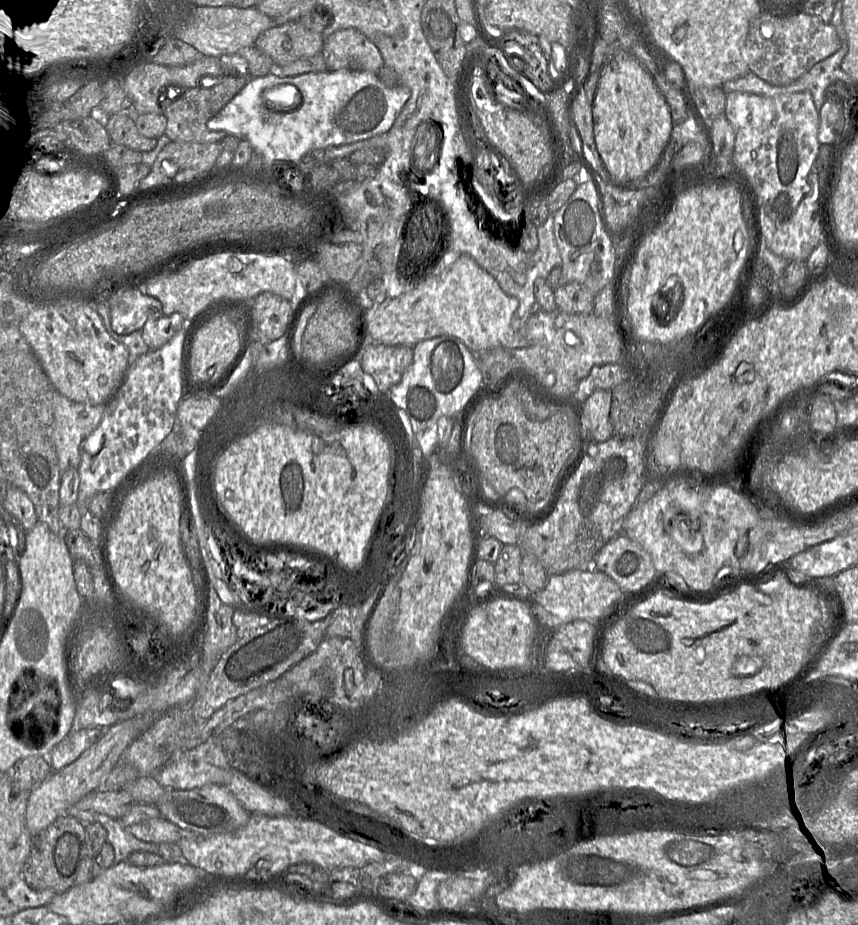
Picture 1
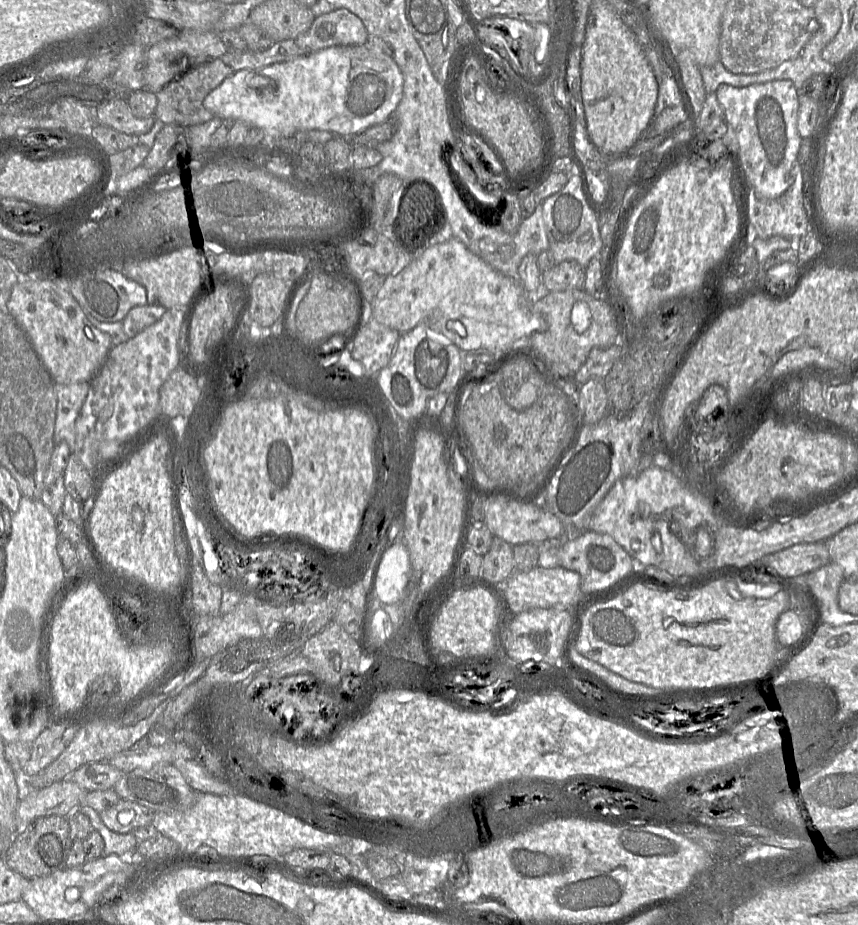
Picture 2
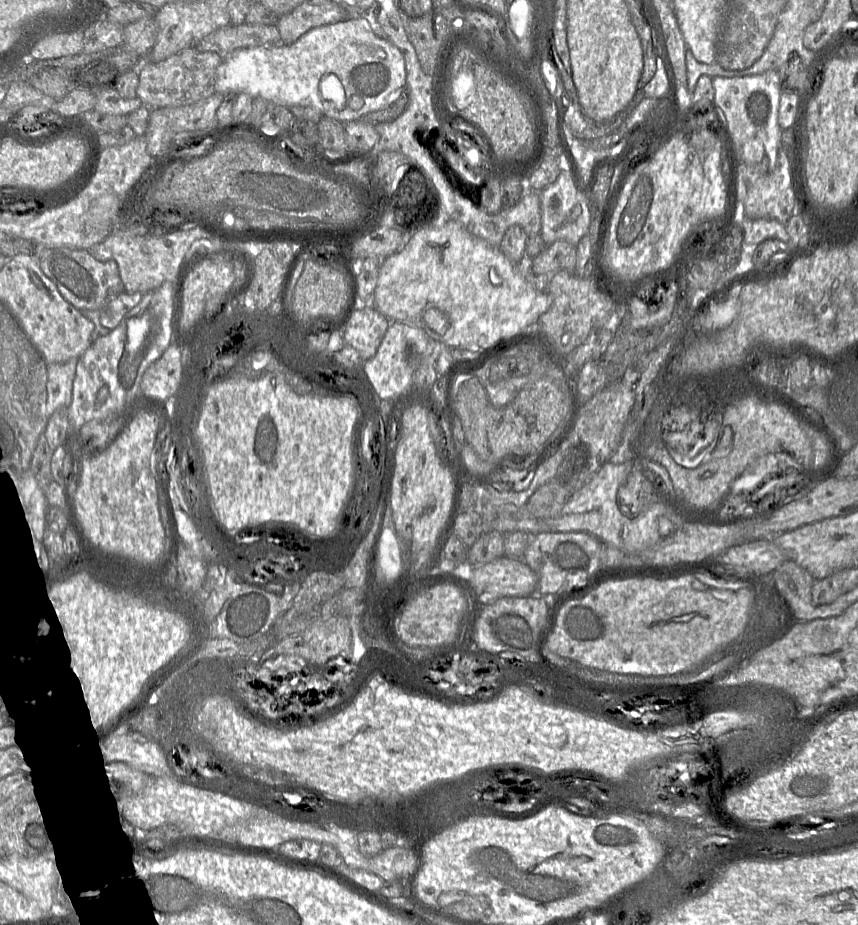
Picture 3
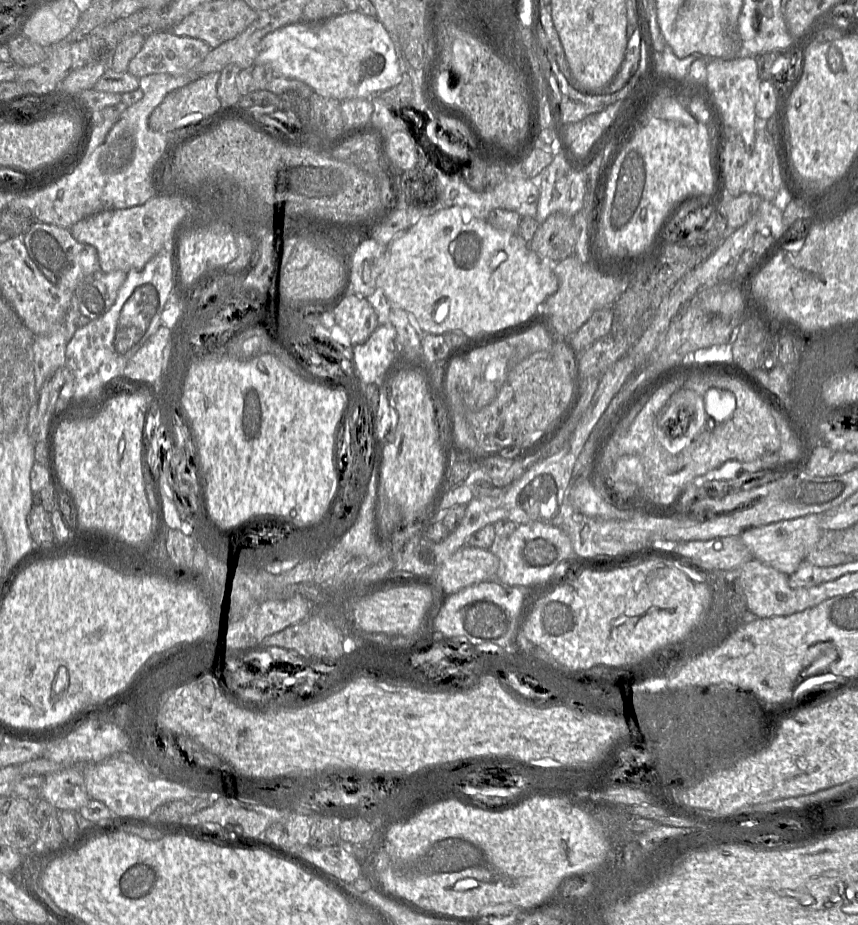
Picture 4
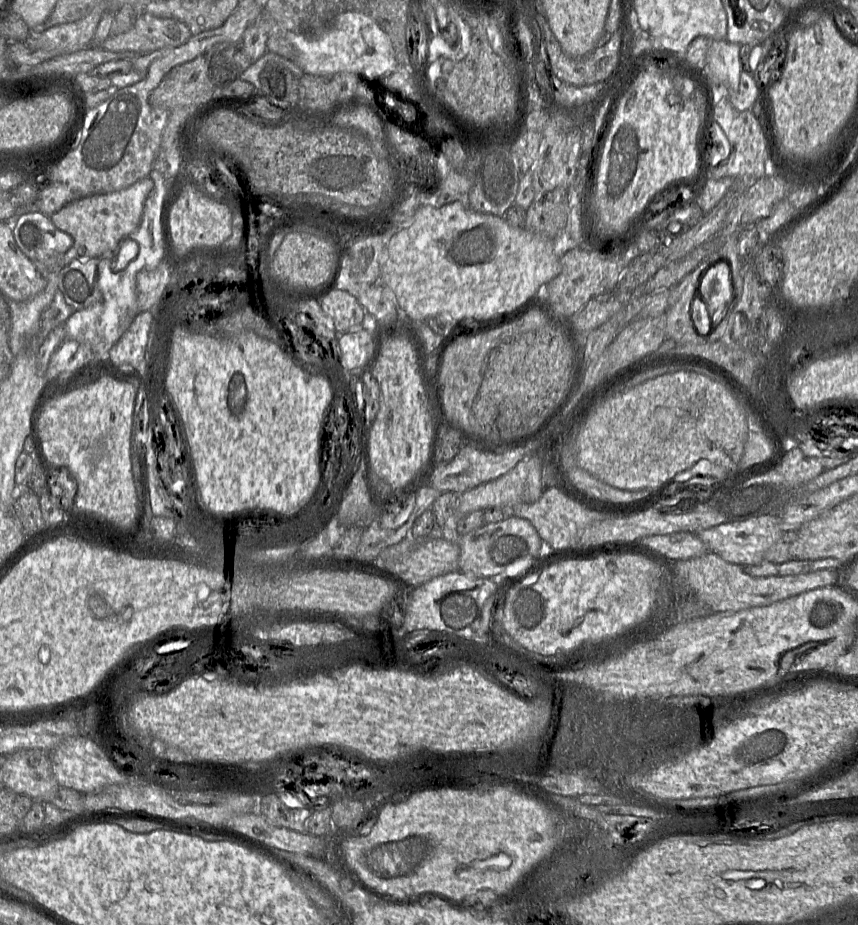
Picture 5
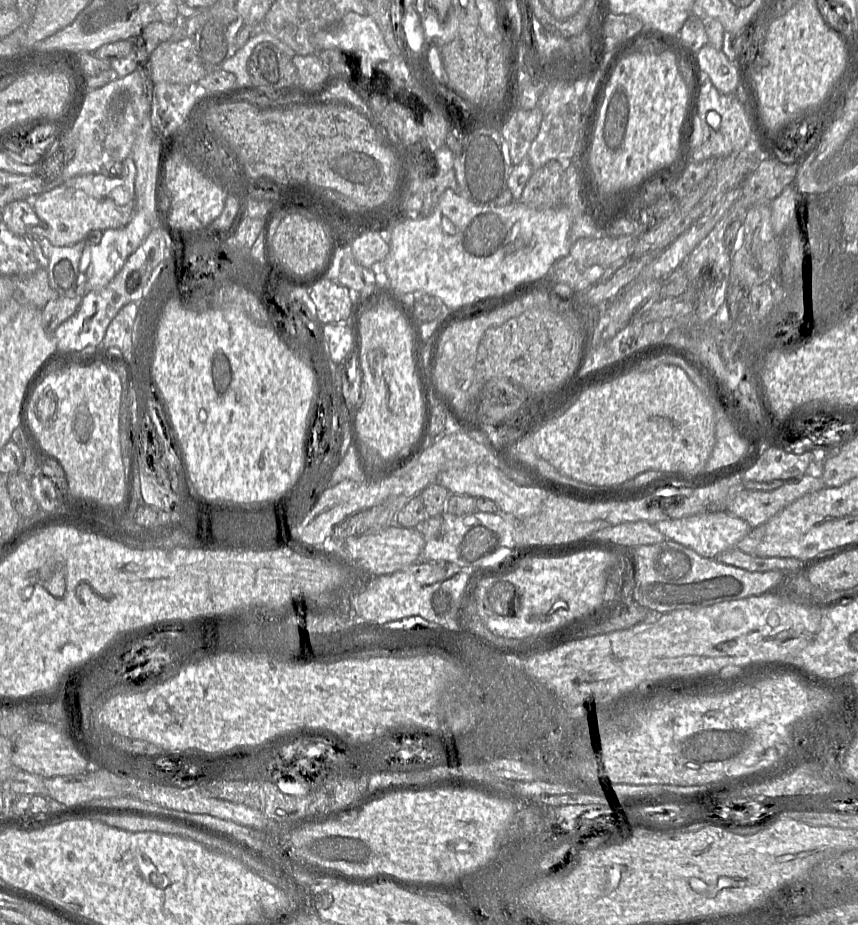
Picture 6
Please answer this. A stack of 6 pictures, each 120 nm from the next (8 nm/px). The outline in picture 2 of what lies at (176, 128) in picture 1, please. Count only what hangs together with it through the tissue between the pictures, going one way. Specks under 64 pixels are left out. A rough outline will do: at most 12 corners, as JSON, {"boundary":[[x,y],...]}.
{"boundary":[[221,59],[202,64],[157,94],[154,124],[138,135],[151,147],[164,124],[214,118],[208,94],[235,73]]}

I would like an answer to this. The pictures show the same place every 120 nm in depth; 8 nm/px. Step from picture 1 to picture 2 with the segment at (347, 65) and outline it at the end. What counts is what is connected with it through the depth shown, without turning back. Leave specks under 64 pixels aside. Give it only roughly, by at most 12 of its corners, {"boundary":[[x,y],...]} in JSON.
{"boundary":[[341,8],[316,16],[291,41],[313,53],[363,45],[361,19]]}

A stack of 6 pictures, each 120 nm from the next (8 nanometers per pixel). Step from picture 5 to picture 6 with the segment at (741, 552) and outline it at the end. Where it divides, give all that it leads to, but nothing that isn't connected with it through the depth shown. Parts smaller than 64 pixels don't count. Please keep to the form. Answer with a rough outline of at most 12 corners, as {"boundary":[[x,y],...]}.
{"boundary":[[726,511],[664,520],[668,539],[715,559],[753,529]]}

